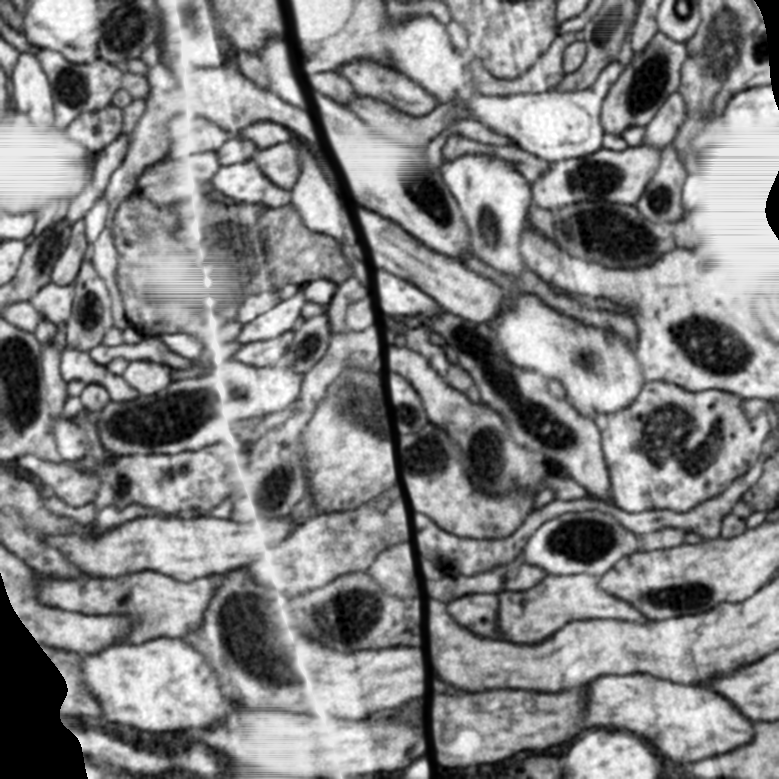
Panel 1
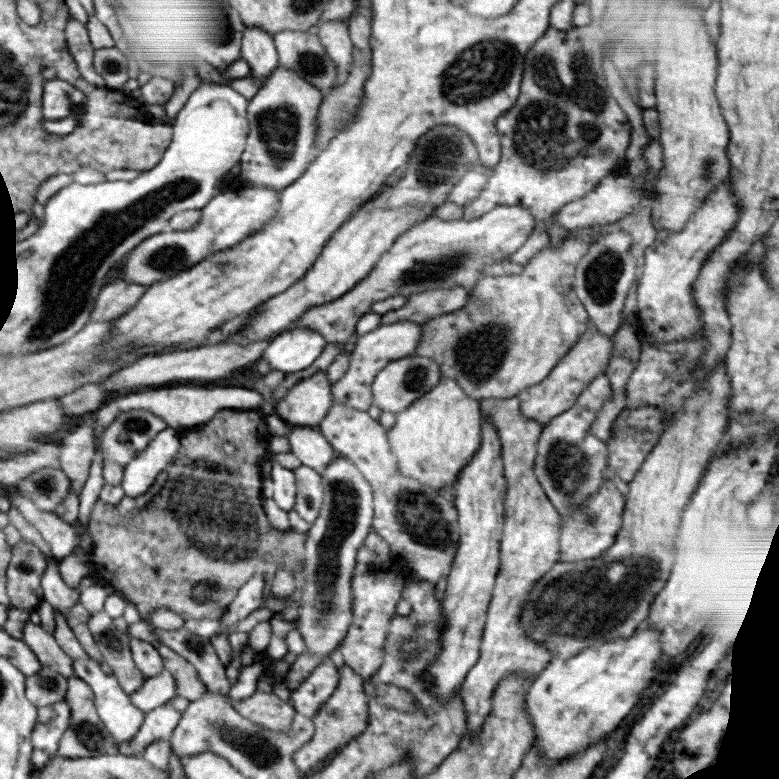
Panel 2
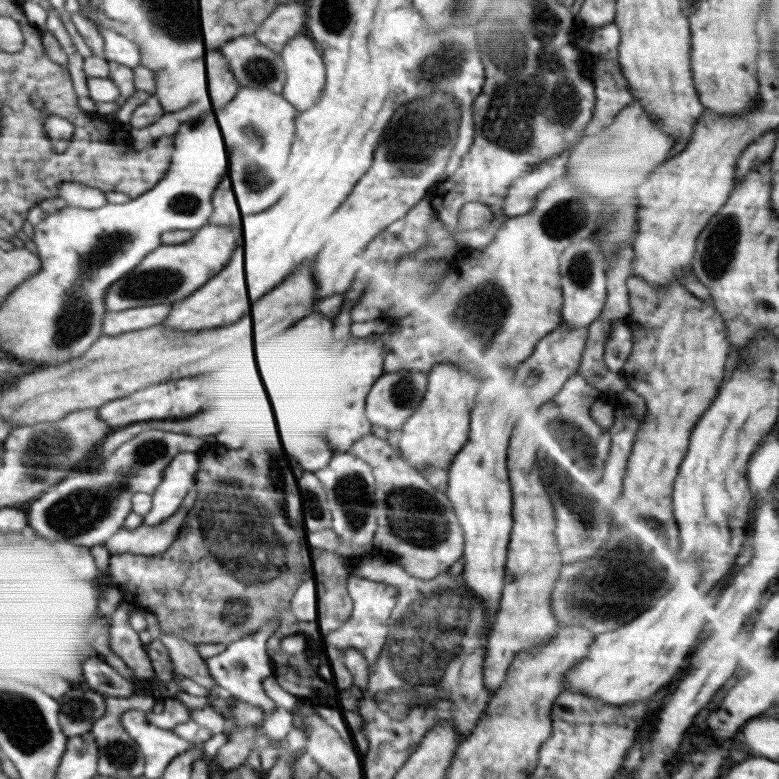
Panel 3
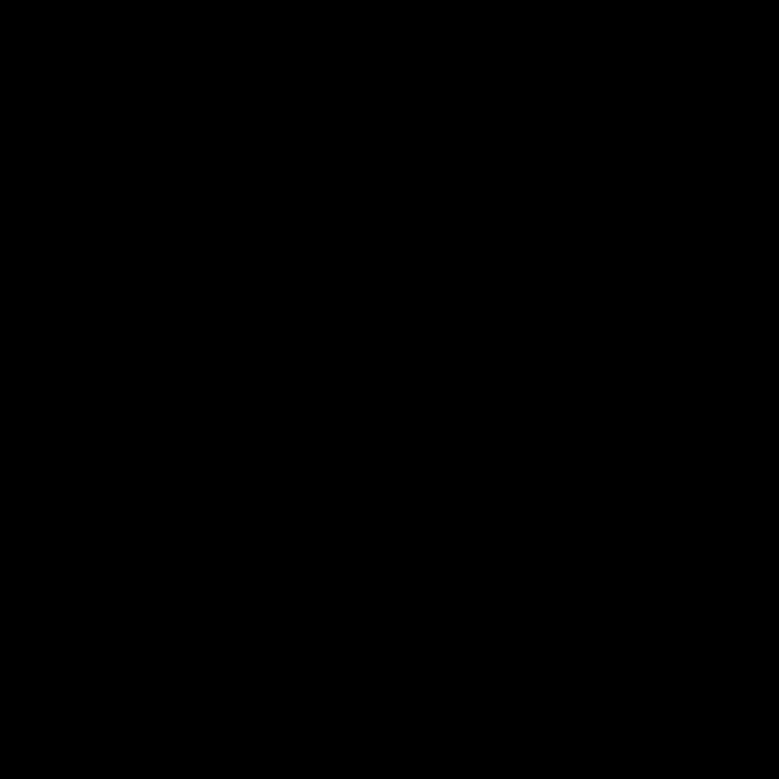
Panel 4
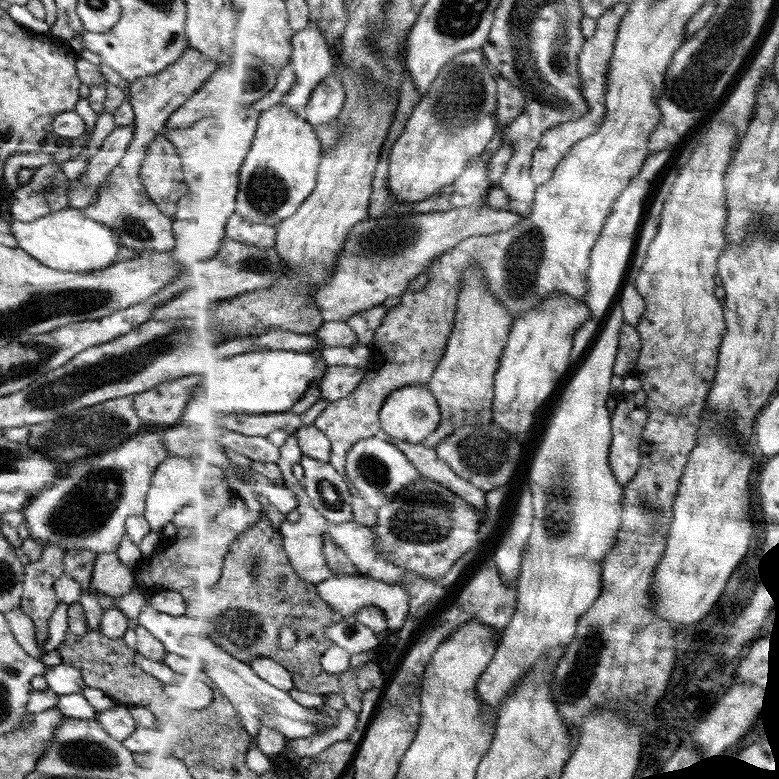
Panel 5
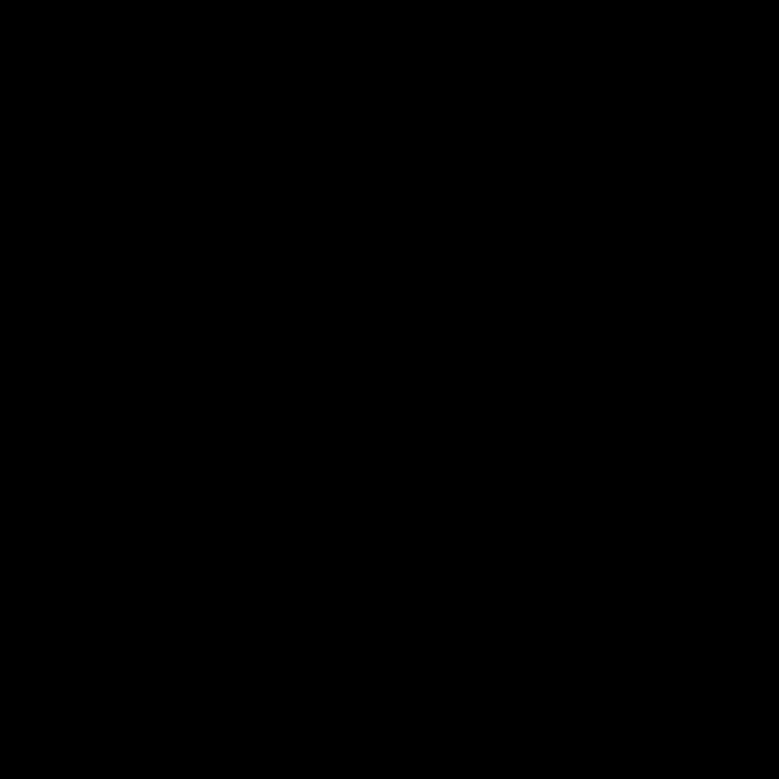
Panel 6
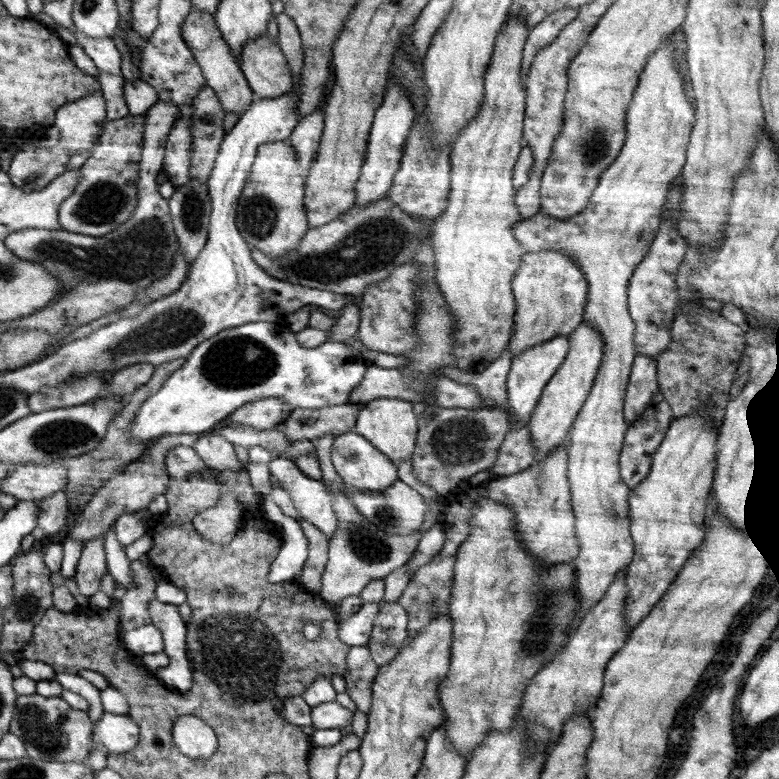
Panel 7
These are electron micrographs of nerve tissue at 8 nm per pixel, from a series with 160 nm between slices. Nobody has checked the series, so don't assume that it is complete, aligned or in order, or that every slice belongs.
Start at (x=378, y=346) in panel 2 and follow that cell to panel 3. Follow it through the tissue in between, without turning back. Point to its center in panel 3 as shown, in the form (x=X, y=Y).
(x=353, y=371)

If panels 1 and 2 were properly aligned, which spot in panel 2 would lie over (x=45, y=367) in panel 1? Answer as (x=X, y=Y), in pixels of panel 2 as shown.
(x=229, y=706)

